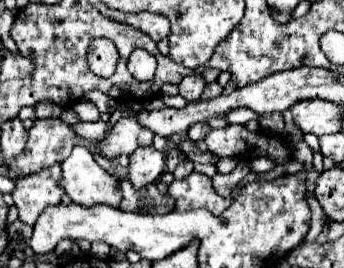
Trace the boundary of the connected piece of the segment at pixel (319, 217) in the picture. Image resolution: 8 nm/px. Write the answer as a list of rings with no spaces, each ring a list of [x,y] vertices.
[[[306,191],[306,199],[311,208],[312,216],[311,216],[310,229],[305,238],[305,242],[313,242],[322,232],[322,229],[326,224],[328,217],[325,214],[322,207],[320,206],[318,200],[312,193]]]

